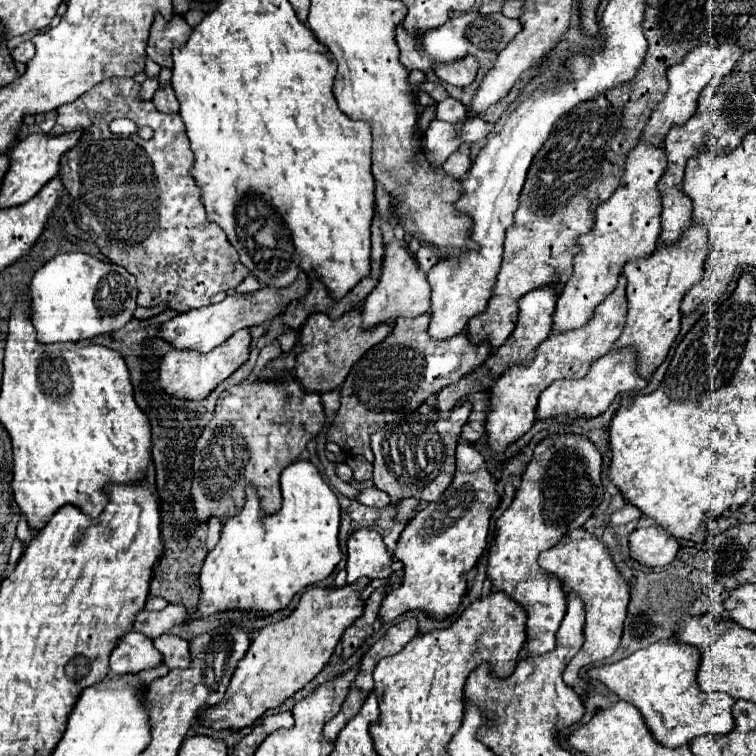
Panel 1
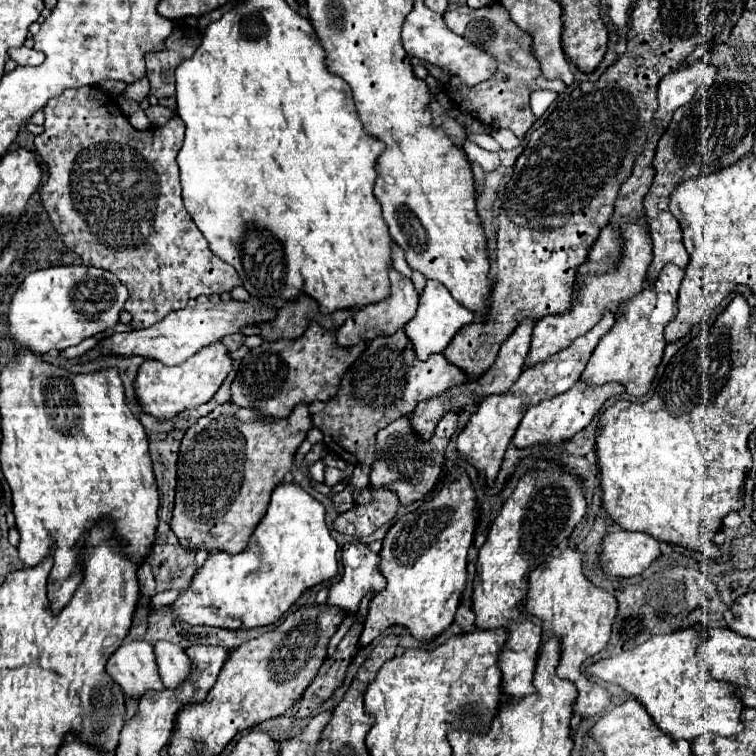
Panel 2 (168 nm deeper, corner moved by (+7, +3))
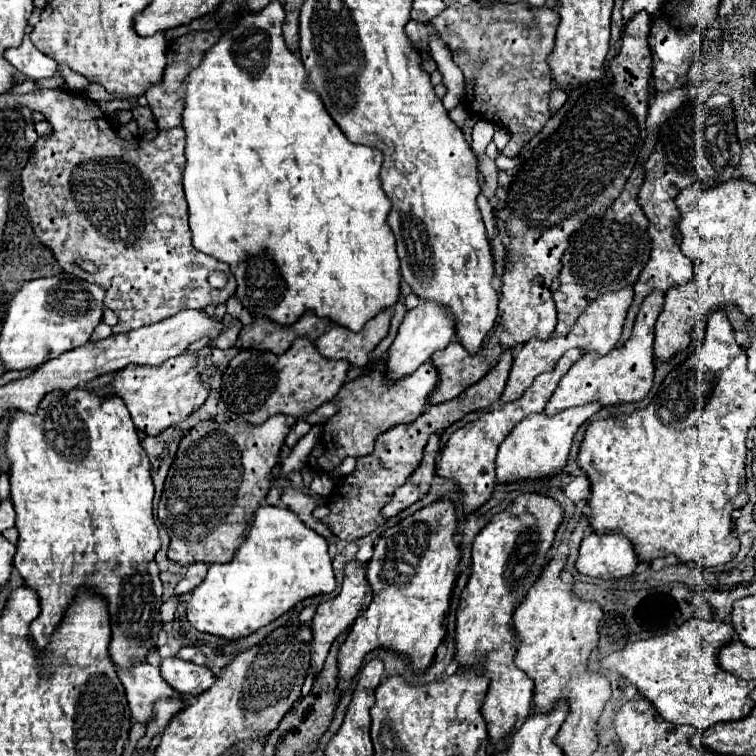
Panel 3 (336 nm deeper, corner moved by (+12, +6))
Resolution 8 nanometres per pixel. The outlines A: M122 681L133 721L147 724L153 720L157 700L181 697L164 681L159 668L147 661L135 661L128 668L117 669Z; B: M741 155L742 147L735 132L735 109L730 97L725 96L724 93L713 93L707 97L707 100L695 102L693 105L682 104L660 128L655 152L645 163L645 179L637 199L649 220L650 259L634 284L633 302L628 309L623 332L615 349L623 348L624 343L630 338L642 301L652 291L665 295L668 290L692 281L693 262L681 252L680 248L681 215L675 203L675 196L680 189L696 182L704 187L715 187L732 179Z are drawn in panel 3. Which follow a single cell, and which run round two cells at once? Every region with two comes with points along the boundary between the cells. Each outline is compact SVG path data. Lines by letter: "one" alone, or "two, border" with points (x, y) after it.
A: one
B: one

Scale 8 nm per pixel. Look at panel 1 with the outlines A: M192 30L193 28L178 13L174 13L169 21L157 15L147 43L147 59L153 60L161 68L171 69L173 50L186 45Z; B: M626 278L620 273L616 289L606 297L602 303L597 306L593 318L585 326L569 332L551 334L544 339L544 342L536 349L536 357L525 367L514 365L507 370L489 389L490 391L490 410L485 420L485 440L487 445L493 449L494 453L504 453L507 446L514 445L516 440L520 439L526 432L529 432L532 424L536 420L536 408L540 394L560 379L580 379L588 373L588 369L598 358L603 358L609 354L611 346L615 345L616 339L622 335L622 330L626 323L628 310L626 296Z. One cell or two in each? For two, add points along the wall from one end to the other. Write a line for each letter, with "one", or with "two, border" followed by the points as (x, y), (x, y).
A: one
B: one

